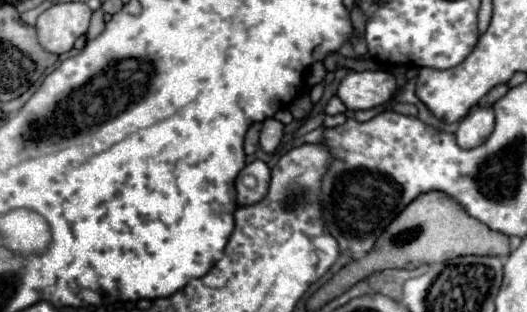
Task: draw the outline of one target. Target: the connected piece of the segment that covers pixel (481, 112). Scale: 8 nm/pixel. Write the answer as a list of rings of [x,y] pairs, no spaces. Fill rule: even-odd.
[[[475,106],[473,112],[469,112],[461,122],[455,132],[457,144],[461,148],[475,148],[479,146],[491,132],[495,124],[495,112],[491,106]]]

